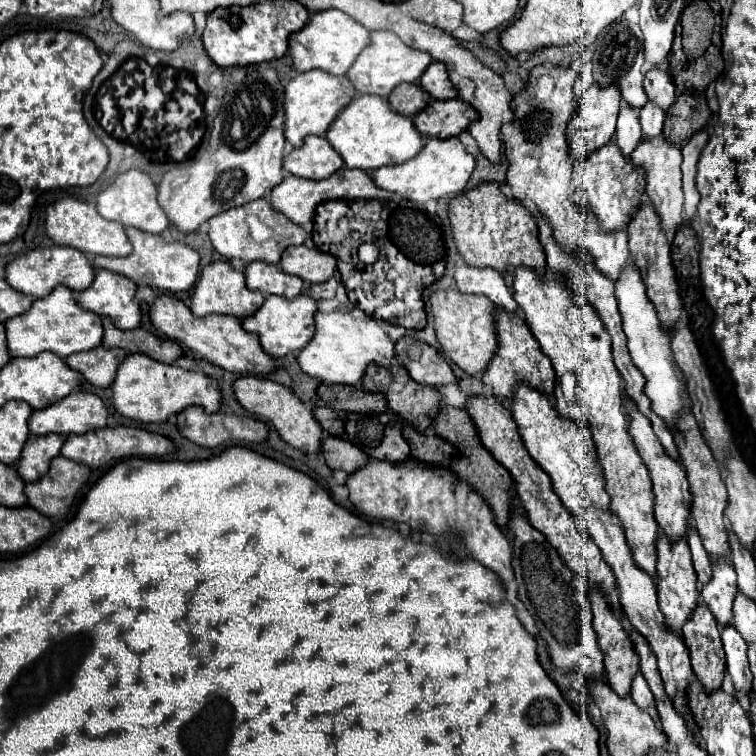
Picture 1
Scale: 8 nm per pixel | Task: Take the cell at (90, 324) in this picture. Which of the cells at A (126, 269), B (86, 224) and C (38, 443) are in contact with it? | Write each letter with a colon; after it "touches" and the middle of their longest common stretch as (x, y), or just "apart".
A: apart
B: apart
C: apart

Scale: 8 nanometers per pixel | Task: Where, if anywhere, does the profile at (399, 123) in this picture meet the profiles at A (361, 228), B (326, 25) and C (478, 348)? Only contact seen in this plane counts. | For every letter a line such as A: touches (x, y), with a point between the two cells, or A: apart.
A: apart
B: apart
C: apart

